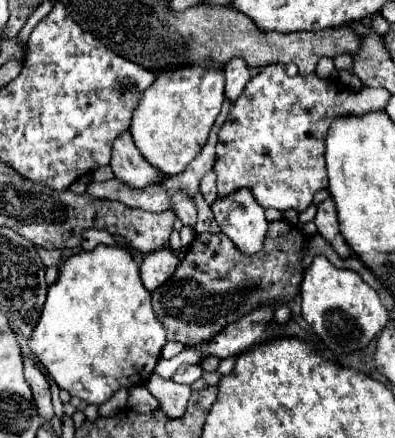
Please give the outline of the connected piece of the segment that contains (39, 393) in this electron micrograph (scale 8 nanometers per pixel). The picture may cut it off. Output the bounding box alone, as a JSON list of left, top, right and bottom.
[23,356,53,422]

